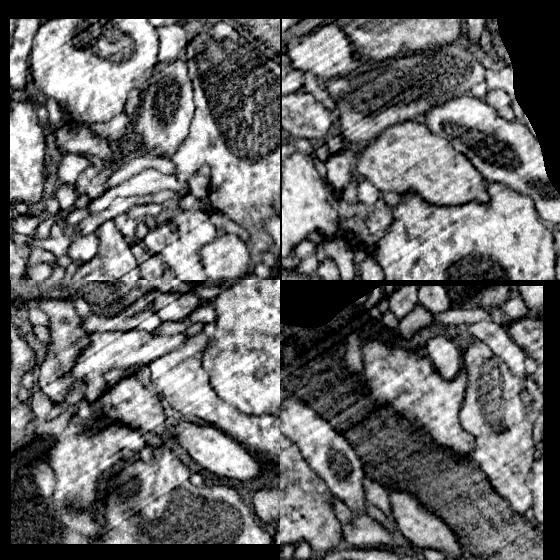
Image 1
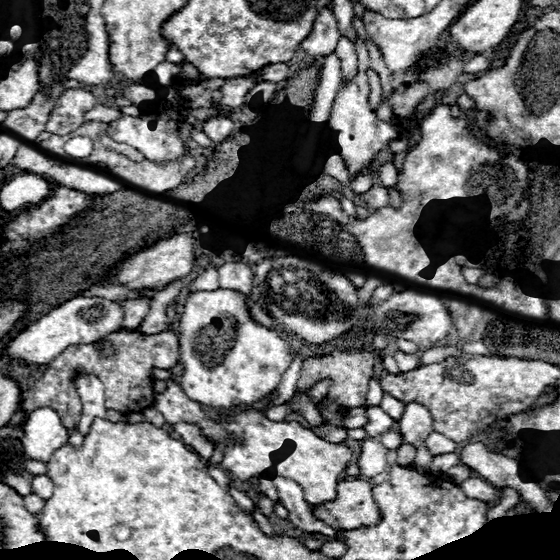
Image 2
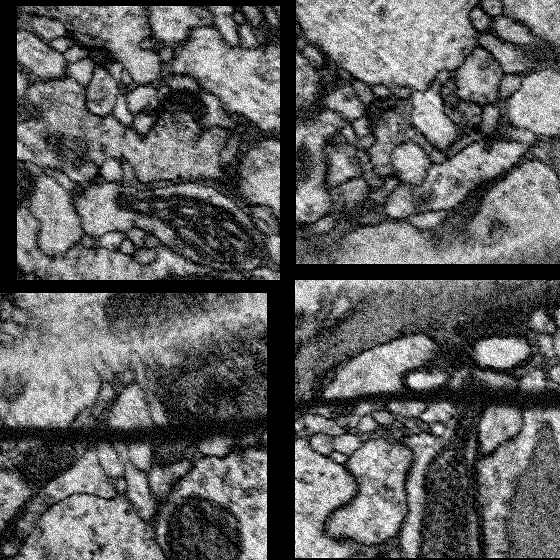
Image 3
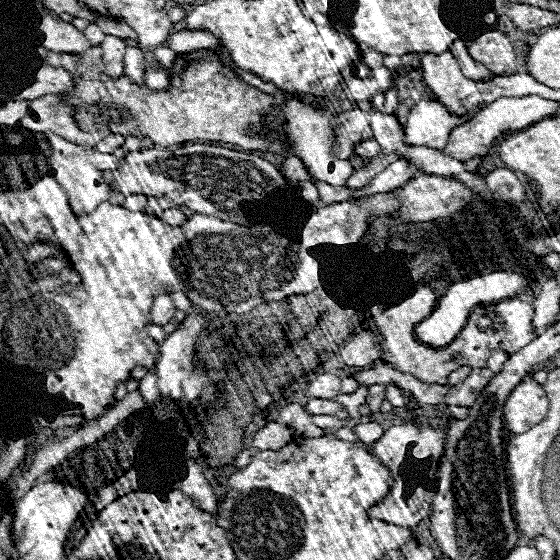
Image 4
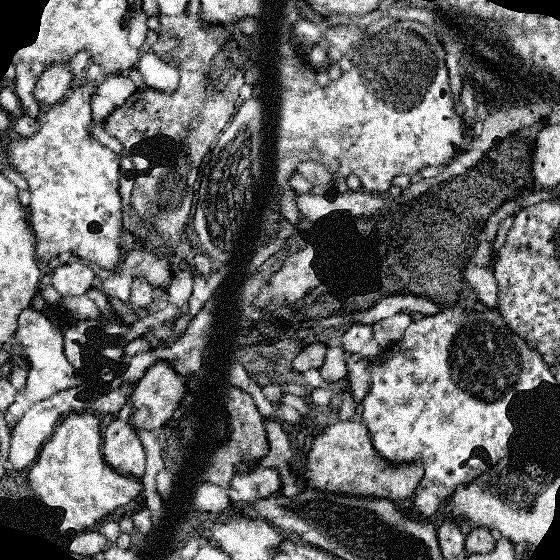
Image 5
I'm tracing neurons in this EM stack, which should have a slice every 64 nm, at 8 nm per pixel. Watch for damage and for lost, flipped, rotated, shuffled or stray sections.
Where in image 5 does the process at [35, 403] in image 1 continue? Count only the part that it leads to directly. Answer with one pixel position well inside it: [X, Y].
[315, 174]

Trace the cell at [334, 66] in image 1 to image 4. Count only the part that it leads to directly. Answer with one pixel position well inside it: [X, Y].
[528, 405]

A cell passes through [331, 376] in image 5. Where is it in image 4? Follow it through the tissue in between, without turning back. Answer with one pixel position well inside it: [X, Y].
[318, 406]

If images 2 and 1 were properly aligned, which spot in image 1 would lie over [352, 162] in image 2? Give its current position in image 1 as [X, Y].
[63, 368]

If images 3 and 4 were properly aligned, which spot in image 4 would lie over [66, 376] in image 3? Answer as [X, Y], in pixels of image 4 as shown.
[111, 340]

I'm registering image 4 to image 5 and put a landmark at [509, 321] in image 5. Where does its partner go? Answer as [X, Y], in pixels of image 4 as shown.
[223, 530]

